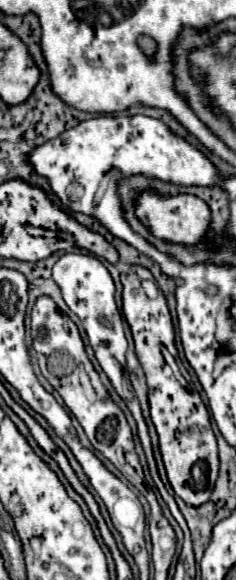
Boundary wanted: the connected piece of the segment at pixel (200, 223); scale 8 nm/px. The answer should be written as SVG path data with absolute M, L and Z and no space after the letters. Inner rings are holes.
M142 194L138 200L136 212L146 216L148 226L152 228L152 232L158 238L180 242L180 244L194 244L194 242L204 240L204 232L210 222L210 210L208 210L206 202L200 202L196 196L190 196L190 194L180 194L176 198L174 196L162 198L156 194ZM144 196L150 196L150 198L144 198ZM152 200L160 200L160 202L152 202Z

